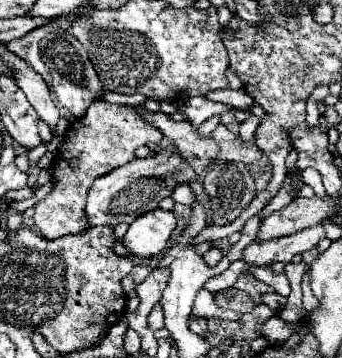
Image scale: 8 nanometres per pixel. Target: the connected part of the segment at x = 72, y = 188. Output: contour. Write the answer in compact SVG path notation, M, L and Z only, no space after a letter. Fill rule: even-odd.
M97 102L93 104L93 108L89 108L89 112L80 120L71 124L66 131L65 152L56 154L57 164L53 166L53 192L49 192L33 210L35 210L35 224L41 230L41 234L49 240L53 238L61 238L67 234L83 234L89 224L85 220L85 202L87 202L87 190L91 188L91 184L95 182L95 178L115 170L117 166L127 164L129 160L135 158L135 148L147 144L147 142L159 142L163 138L161 132L157 132L155 126L147 124L143 120L143 116L137 112L137 108L133 106L117 106L117 104L109 104L109 102Z

